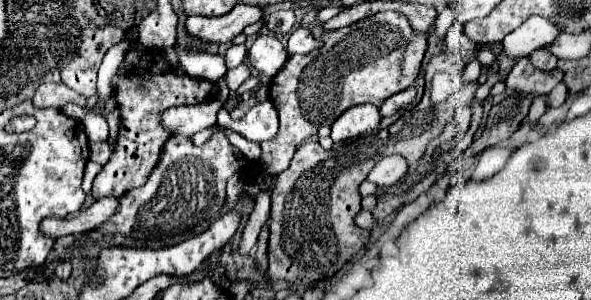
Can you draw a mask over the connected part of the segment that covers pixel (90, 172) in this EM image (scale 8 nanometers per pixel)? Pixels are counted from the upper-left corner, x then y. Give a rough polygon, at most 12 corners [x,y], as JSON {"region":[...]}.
{"region":[[93,163],[85,167],[83,191],[91,191],[91,183],[103,167]]}

